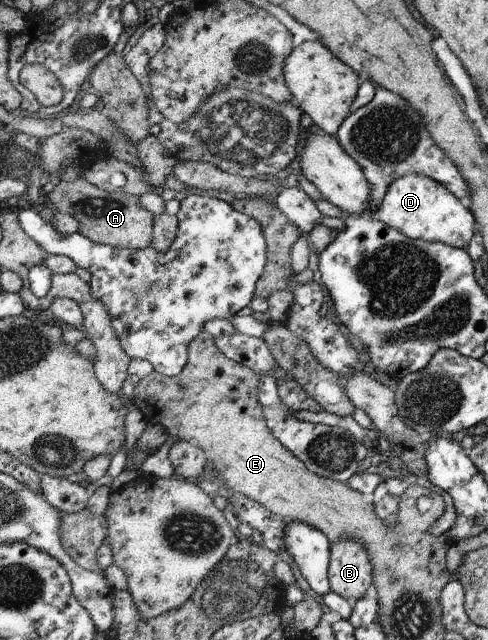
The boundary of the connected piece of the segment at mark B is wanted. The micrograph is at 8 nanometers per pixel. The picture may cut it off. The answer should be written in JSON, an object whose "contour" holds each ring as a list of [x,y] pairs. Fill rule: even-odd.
{"contour":[[[340,537],[330,544],[327,573],[331,591],[355,602],[373,581],[369,552],[362,541],[352,537]]]}

